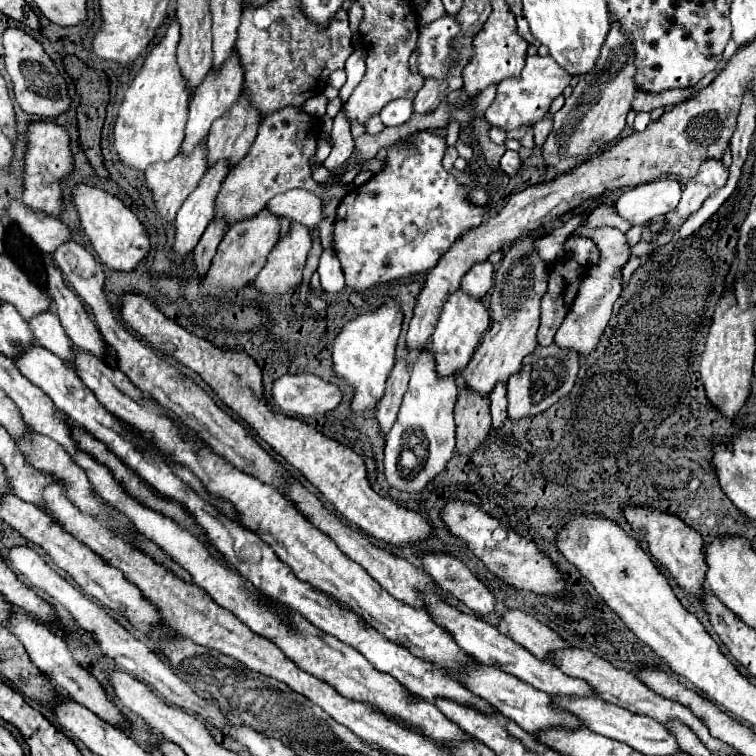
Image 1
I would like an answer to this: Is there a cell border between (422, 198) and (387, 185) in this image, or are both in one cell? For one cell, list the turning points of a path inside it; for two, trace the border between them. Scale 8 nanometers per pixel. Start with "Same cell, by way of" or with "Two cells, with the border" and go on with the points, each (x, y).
Same cell, by way of (413, 198)

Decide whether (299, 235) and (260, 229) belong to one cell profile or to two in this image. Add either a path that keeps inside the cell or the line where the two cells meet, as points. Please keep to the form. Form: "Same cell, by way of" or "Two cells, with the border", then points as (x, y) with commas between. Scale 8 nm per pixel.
Two cells, with the border (253, 282), (260, 273), (260, 270), (264, 268), (268, 254), (270, 254), (272, 248), (276, 246), (281, 237)

